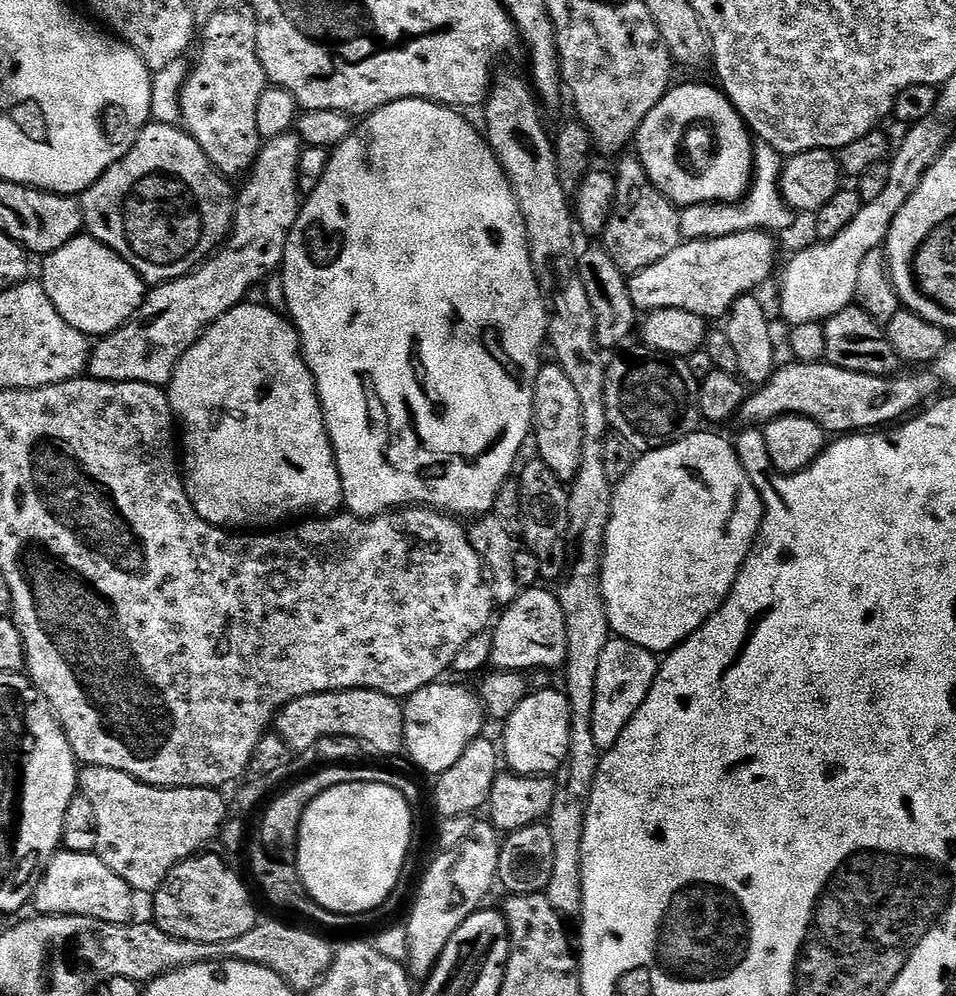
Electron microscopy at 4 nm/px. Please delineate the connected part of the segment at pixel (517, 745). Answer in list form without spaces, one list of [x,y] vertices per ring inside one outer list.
[[[552,687],[541,692],[532,692],[524,699],[522,706],[518,706],[518,710],[514,710],[514,714],[510,714],[510,718],[503,721],[502,728],[503,763],[519,776],[551,777],[567,765],[570,746],[570,706],[563,691]]]

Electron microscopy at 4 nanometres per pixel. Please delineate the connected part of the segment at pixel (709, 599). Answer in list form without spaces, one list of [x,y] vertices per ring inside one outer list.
[[[694,431],[680,440],[675,440],[672,444],[667,444],[665,448],[656,448],[653,452],[643,453],[630,470],[630,474],[626,474],[622,483],[615,485],[612,494],[612,513],[604,535],[604,567],[600,569],[600,585],[608,615],[608,627],[619,639],[630,642],[634,646],[642,646],[653,654],[667,654],[679,644],[683,644],[721,608],[734,582],[740,577],[746,558],[756,546],[756,536],[764,521],[764,503],[754,482],[750,482],[738,458],[733,441],[719,436],[716,433],[719,431],[704,431]]]

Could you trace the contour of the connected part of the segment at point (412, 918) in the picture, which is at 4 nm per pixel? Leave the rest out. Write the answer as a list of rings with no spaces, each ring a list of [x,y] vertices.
[[[477,822],[470,838],[454,850],[440,852],[437,860],[428,868],[420,889],[416,892],[416,901],[412,904],[412,913],[408,916],[408,958],[406,967],[413,977],[427,978],[432,967],[438,962],[446,942],[454,938],[458,926],[466,922],[474,913],[481,911],[484,899],[488,896],[492,884],[497,883],[498,854],[502,843],[501,833],[488,822]]]

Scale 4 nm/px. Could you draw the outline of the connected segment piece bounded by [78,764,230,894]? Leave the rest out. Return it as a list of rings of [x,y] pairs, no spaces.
[[[90,764],[81,767],[78,772],[78,792],[92,803],[98,818],[96,855],[136,894],[156,893],[174,866],[207,849],[204,847],[221,835],[221,828],[230,816],[230,811],[220,797],[221,793],[215,788],[156,788],[153,784],[135,780],[122,770],[110,770],[110,766]]]

